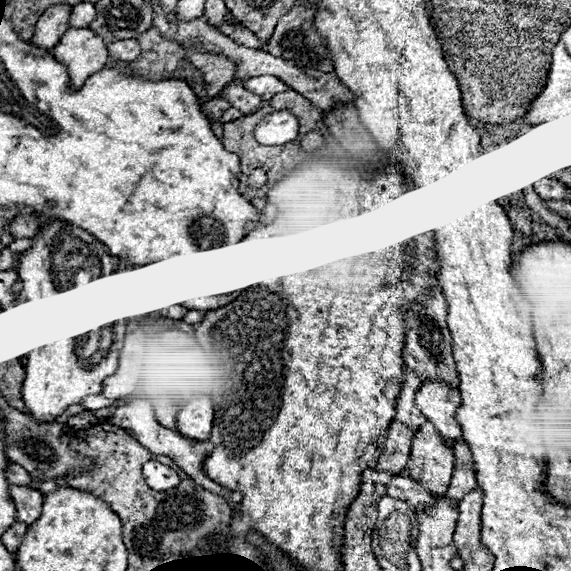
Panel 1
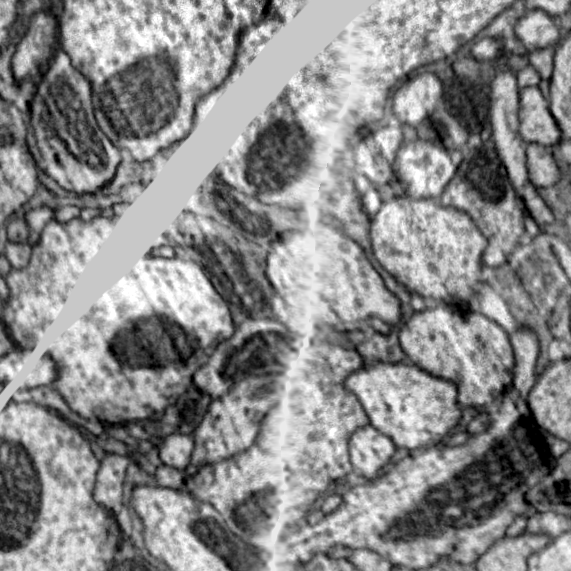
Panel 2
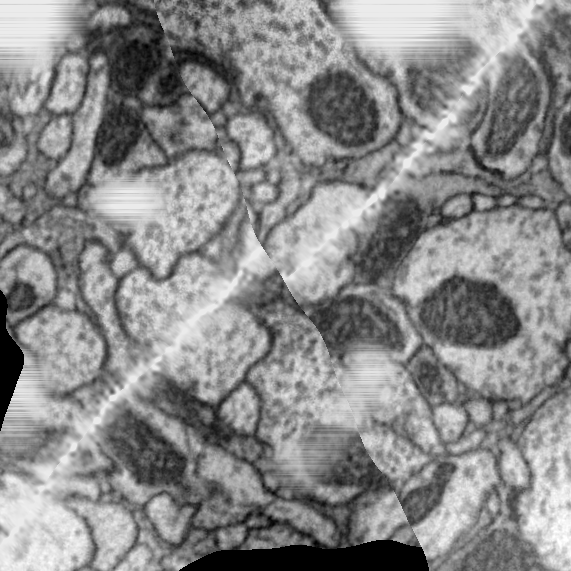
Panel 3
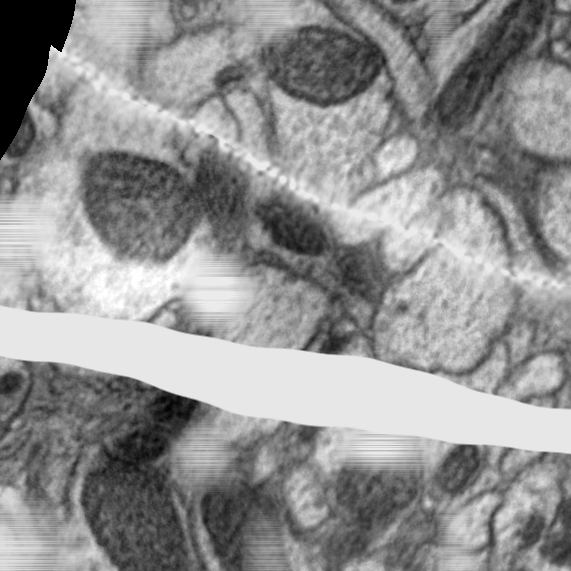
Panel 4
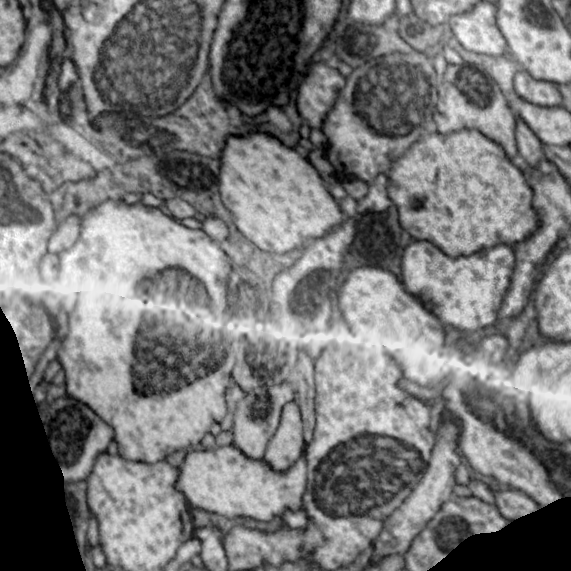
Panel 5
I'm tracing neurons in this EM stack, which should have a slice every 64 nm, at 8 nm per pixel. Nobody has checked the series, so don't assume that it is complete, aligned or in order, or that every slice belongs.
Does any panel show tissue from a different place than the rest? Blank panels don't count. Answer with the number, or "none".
1

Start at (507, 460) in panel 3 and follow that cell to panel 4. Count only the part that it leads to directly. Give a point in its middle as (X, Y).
(162, 25)

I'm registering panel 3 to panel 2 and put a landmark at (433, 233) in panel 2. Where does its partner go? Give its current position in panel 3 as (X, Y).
(178, 189)

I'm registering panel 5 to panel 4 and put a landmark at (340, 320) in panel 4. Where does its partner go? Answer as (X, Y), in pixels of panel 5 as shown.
(354, 194)

